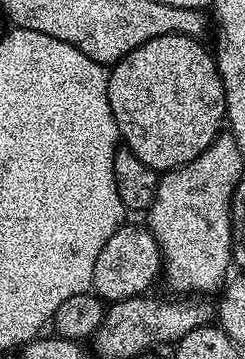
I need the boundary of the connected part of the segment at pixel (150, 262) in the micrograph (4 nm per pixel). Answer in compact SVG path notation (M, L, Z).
M125 223L106 239L106 247L102 247L98 263L94 263L92 289L97 297L111 303L147 294L159 277L162 277L162 250L151 229Z

